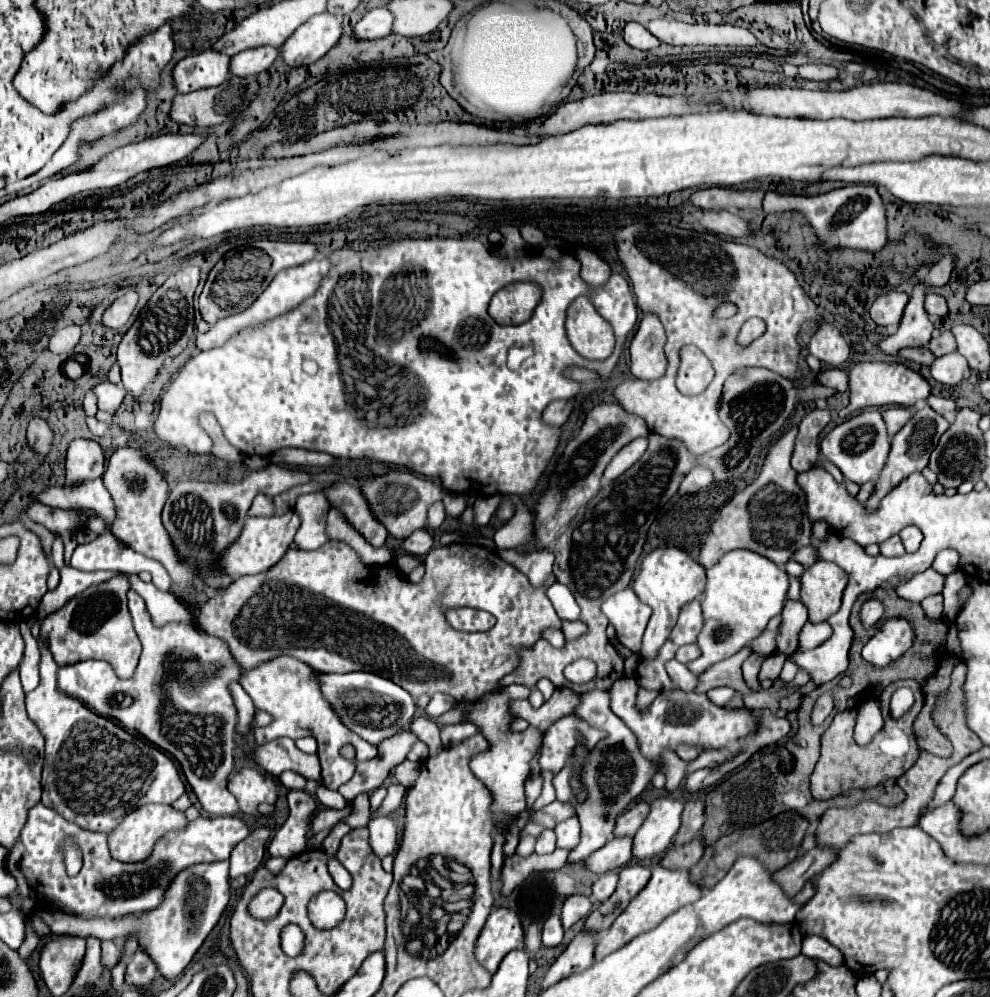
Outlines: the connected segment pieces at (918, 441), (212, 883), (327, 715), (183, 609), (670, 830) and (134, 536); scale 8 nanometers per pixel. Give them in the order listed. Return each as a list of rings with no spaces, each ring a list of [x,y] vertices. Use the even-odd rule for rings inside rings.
[[[923,406],[923,408],[919,408],[919,410],[913,414],[913,418],[893,436],[889,460],[887,460],[885,468],[881,470],[881,474],[879,474],[879,478],[877,478],[877,486],[875,486],[873,496],[871,496],[869,502],[867,502],[867,508],[869,508],[869,510],[873,510],[873,508],[879,504],[879,500],[881,500],[891,488],[895,488],[901,480],[905,480],[905,478],[907,478],[909,474],[913,474],[913,472],[923,470],[923,468],[929,464],[929,454],[933,452],[933,448],[937,446],[941,434],[943,434],[947,428],[949,428],[949,422],[947,422],[943,416],[939,416],[939,414],[937,414],[933,408],[929,408],[929,406]]]
[[[211,862],[211,864],[197,864],[173,880],[167,890],[165,902],[151,910],[151,914],[141,914],[139,918],[91,918],[91,922],[83,922],[81,918],[67,918],[67,914],[59,914],[57,910],[47,910],[39,914],[51,928],[53,934],[75,934],[75,936],[95,936],[99,940],[119,940],[125,936],[137,936],[139,946],[149,950],[149,956],[155,960],[159,972],[165,978],[177,978],[183,974],[187,964],[191,962],[193,954],[205,942],[213,926],[219,922],[221,912],[229,902],[229,862]]]
[[[279,656],[279,658],[273,658],[273,660],[267,660],[267,662],[259,664],[259,666],[257,666],[257,668],[253,668],[253,670],[241,670],[239,684],[241,684],[241,686],[243,686],[243,690],[251,696],[251,700],[253,700],[253,704],[255,704],[255,708],[257,708],[257,710],[265,710],[265,712],[269,712],[269,714],[273,716],[273,722],[271,722],[271,724],[263,726],[263,728],[255,728],[255,742],[269,742],[269,740],[275,740],[275,738],[279,738],[279,736],[289,736],[289,738],[293,738],[293,740],[303,738],[303,736],[313,736],[313,738],[317,740],[317,744],[319,744],[319,758],[321,758],[321,766],[323,766],[323,782],[325,782],[325,786],[327,786],[329,790],[337,790],[341,784],[345,784],[345,782],[349,782],[349,780],[353,778],[353,774],[355,774],[355,760],[357,760],[357,762],[371,760],[371,758],[377,754],[377,748],[375,748],[375,746],[371,746],[369,742],[365,742],[363,738],[359,738],[355,732],[351,732],[351,730],[349,730],[349,728],[341,722],[341,718],[337,716],[337,712],[333,710],[333,706],[331,706],[331,704],[323,698],[323,694],[321,694],[321,682],[319,682],[319,672],[317,672],[313,666],[309,666],[309,664],[301,662],[301,660],[293,658],[293,656]],[[347,744],[355,748],[355,760],[349,760],[349,758],[345,758],[345,756],[341,754],[341,748],[343,748],[343,746],[347,746]]]
[[[129,576],[129,578],[131,578],[131,588],[145,600],[147,610],[149,610],[155,626],[165,626],[171,622],[183,622],[183,624],[195,626],[199,632],[205,634],[205,630],[193,622],[191,610],[183,602],[179,602],[173,594],[161,592],[153,584],[145,584],[143,580],[139,580],[139,576]]]
[[[667,794],[653,800],[647,822],[643,822],[643,826],[635,834],[633,856],[645,860],[667,850],[679,832],[683,808],[685,808],[683,796]]]
[[[117,448],[113,452],[113,456],[109,458],[109,466],[103,474],[103,482],[107,486],[107,490],[113,496],[115,508],[117,508],[117,522],[113,524],[115,534],[133,550],[159,560],[171,580],[179,582],[179,586],[187,588],[187,586],[197,586],[203,588],[203,582],[199,582],[199,576],[195,574],[195,570],[187,570],[187,566],[179,566],[179,558],[175,558],[175,550],[171,550],[171,540],[167,538],[167,530],[161,524],[161,510],[163,504],[167,500],[169,488],[167,482],[163,478],[163,474],[159,474],[149,460],[145,458],[143,450],[135,450],[135,448]]]

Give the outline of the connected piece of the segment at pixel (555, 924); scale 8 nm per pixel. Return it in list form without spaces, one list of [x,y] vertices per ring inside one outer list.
[[[547,918],[545,926],[543,926],[543,946],[551,948],[551,946],[559,946],[563,940],[563,926],[561,926],[561,918]]]

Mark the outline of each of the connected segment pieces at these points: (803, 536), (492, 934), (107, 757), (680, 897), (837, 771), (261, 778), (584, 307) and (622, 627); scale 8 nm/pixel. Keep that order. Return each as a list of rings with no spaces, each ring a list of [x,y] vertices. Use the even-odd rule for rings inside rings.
[[[797,426],[785,432],[779,442],[771,446],[761,474],[717,512],[717,518],[713,520],[711,530],[697,556],[697,562],[703,568],[711,568],[725,552],[735,548],[745,548],[777,564],[785,564],[797,548],[807,546],[811,542],[811,522],[805,510],[805,494],[797,486],[797,472],[793,472],[789,464],[797,432]]]
[[[509,908],[493,910],[475,944],[477,962],[495,974],[501,958],[515,948],[523,948],[523,928],[517,914]]]
[[[37,638],[37,642],[39,642],[39,652],[41,652],[41,660],[39,660],[41,682],[39,682],[37,690],[27,694],[25,702],[27,702],[29,718],[37,724],[37,728],[45,736],[43,798],[41,798],[43,804],[51,806],[53,810],[63,814],[67,820],[71,820],[79,826],[85,826],[87,830],[109,832],[121,824],[123,816],[127,816],[129,812],[133,812],[135,808],[139,808],[143,804],[171,804],[171,802],[175,802],[185,792],[185,786],[179,778],[179,772],[177,772],[173,760],[169,756],[165,756],[161,750],[153,748],[147,740],[125,732],[123,728],[119,728],[111,720],[81,706],[81,702],[77,698],[71,698],[71,696],[59,692],[55,686],[57,664],[53,660],[53,654],[49,652],[47,644],[41,638]],[[61,774],[99,774],[99,780],[85,782],[79,778],[77,780],[71,778],[71,782],[69,782],[69,780],[63,780]]]
[[[655,862],[651,870],[653,870],[653,876],[647,882],[647,886],[631,900],[631,904],[619,914],[619,918],[613,922],[613,926],[607,930],[607,934],[603,934],[603,938],[599,940],[599,954],[595,954],[597,960],[601,960],[603,956],[625,946],[635,936],[655,928],[661,920],[665,920],[669,914],[673,914],[681,906],[691,904],[697,898],[701,898],[703,888],[689,878],[689,870],[669,870],[669,868],[663,868],[659,862]]]
[[[885,690],[879,696],[879,706],[881,706],[885,722],[883,722],[883,728],[875,734],[873,742],[867,746],[859,746],[853,740],[855,710],[843,710],[839,714],[835,714],[831,726],[821,736],[821,758],[811,774],[811,794],[813,796],[817,796],[821,800],[829,800],[831,796],[837,796],[849,788],[871,788],[871,786],[877,786],[885,778],[899,778],[915,764],[915,758],[919,756],[919,746],[911,732],[911,724],[921,708],[915,706],[903,718],[893,720],[893,718],[889,718],[889,696],[891,694],[887,694]],[[903,734],[907,736],[907,744],[899,746],[899,738]],[[893,740],[897,744],[893,744]]]
[[[257,768],[237,770],[233,778],[229,778],[227,788],[231,790],[231,794],[237,796],[241,812],[253,816],[257,816],[257,806],[261,802],[275,804],[277,800],[277,782]]]
[[[587,297],[577,298],[567,312],[567,336],[579,354],[589,360],[605,360],[613,354],[615,334]]]
[[[627,586],[625,590],[615,592],[601,604],[601,612],[607,616],[609,624],[617,630],[617,640],[633,652],[641,650],[641,638],[651,616],[651,608],[635,596]]]

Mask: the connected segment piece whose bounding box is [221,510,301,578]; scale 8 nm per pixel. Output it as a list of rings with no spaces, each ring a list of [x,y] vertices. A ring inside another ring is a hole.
[[[291,510],[291,512],[283,514],[283,516],[247,518],[243,534],[239,536],[239,542],[235,542],[235,546],[231,546],[231,550],[227,550],[227,554],[223,554],[223,562],[221,562],[223,572],[231,574],[233,578],[237,578],[237,576],[259,574],[259,572],[269,570],[287,552],[287,548],[293,542],[293,536],[295,536],[299,524],[301,524],[301,518],[299,518],[299,514],[295,510]]]

